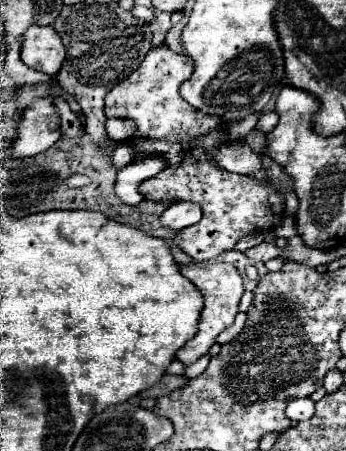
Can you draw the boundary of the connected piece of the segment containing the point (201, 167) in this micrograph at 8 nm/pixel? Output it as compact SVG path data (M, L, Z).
M166 44L152 48L140 68L110 90L106 98L106 116L132 120L136 124L134 136L126 140L136 150L136 160L150 156L160 156L164 160L164 168L138 186L144 200L164 204L194 202L202 208L202 220L180 230L174 244L194 262L206 262L218 258L226 250L232 250L244 236L276 230L276 226L284 220L282 190L294 190L294 180L266 154L268 140L258 128L254 128L244 142L260 158L262 168L268 174L268 182L248 174L226 172L216 164L214 152L226 144L228 128L234 122L222 116L204 114L186 104L180 96L180 86L192 76L192 72L194 62L190 56L172 52Z

